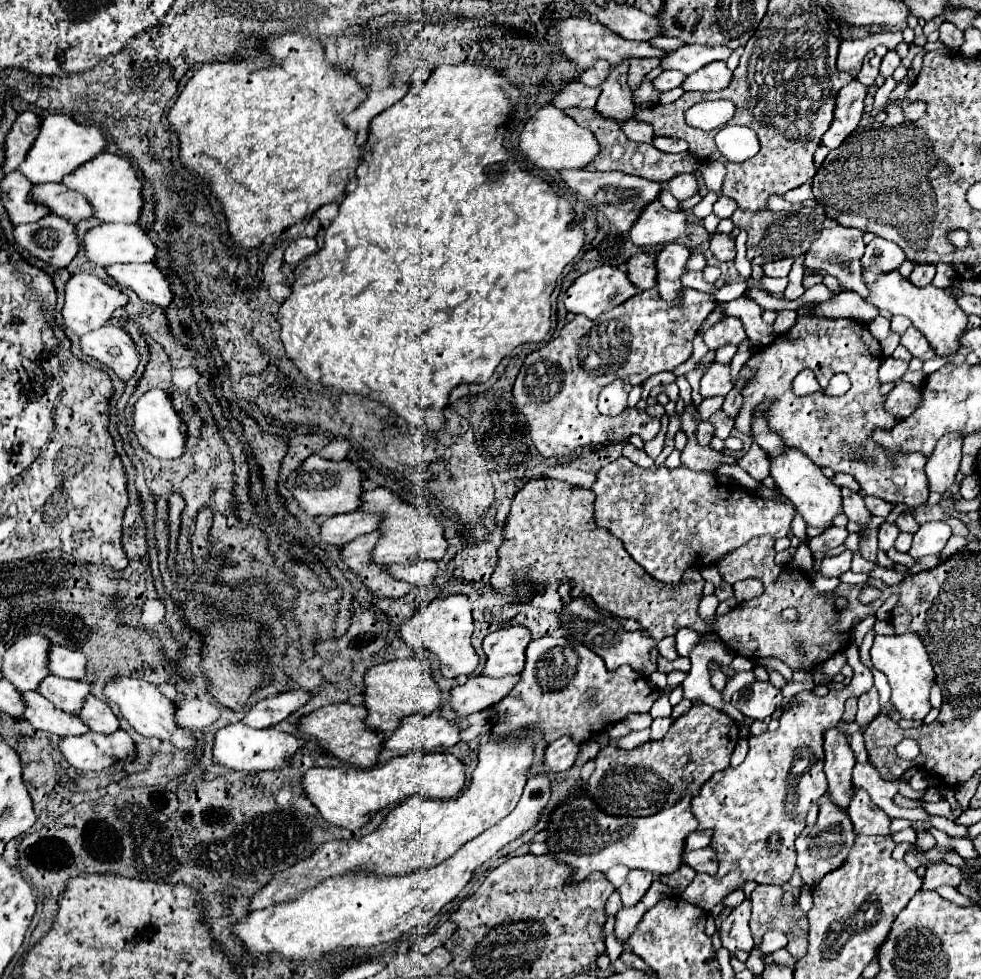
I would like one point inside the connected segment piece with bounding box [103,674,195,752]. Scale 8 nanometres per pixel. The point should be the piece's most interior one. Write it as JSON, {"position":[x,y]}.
{"position":[148,711]}

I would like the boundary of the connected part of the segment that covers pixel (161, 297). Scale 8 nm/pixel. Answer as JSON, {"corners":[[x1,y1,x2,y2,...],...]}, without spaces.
{"corners":[[111,264,105,272,117,284,131,288,143,302,169,306,173,298,165,276,153,264]]}

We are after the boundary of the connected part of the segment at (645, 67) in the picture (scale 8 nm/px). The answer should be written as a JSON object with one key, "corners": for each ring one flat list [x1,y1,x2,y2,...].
{"corners":[[633,58,633,60,629,60,629,72,627,72,629,88,635,90,641,84,643,76,647,72,651,72,653,68,657,68,657,64,659,64,657,58]]}

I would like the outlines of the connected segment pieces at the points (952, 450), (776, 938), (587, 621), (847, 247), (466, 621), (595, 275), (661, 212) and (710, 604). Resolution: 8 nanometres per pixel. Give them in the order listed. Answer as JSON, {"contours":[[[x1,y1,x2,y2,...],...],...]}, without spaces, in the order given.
{"contours":[[[945,434,939,440,939,446,935,446,935,454,927,460,925,474,929,482,929,492,945,494,953,486,953,478,959,470,961,460,961,438,955,438,955,434]],[[767,932,765,936,763,936,763,940,761,940,761,944,759,944,759,952,763,954,763,956,769,956,769,954,773,954,775,950,781,950,781,948,785,948,787,946,787,936,783,934,783,932]],[[581,596,573,598,569,602,563,602,563,608,559,612,559,622,561,622,561,630,565,632,565,638,571,640,571,642,579,642,579,644,587,646,597,656,601,656,603,662,605,662,605,666,607,666,607,670,615,670,615,668,619,668,623,664,631,666,641,676,649,676,651,672,657,670,657,666,649,660,649,650,657,646,657,642,651,636,647,636,641,630,625,632,623,626,613,616,597,612]],[[833,226,833,228,823,228,819,238,811,244,811,250,807,250,807,258,805,258,805,266,813,268,813,270,823,270,831,276,835,276,839,280,839,286,849,288,849,290,857,292,863,299,869,295,869,290,863,284,863,276,861,276,861,256,865,250,865,242,863,242,863,232,857,228,843,228,843,226]],[[463,594,431,600,427,606,419,608,411,618,407,618,399,630,399,636,405,644,413,646,415,650,429,650,439,658,441,662,439,668,445,678,457,678,459,674,469,676,477,668,479,656,471,646,471,634,473,634,471,604]],[[599,266,581,274,565,292,565,308,595,320,599,314,613,310,635,294,625,270,617,266]],[[655,200,649,202,637,216,629,230,629,240,635,246,669,244,685,234,685,222,687,218,683,212,671,212,663,208,659,200]],[[715,594,713,596,705,596,703,600,701,600,701,604,699,604,699,616,703,618,703,620,707,620,707,622,713,622,715,620,715,610,717,610,717,604,719,604,719,600,715,598]]]}

